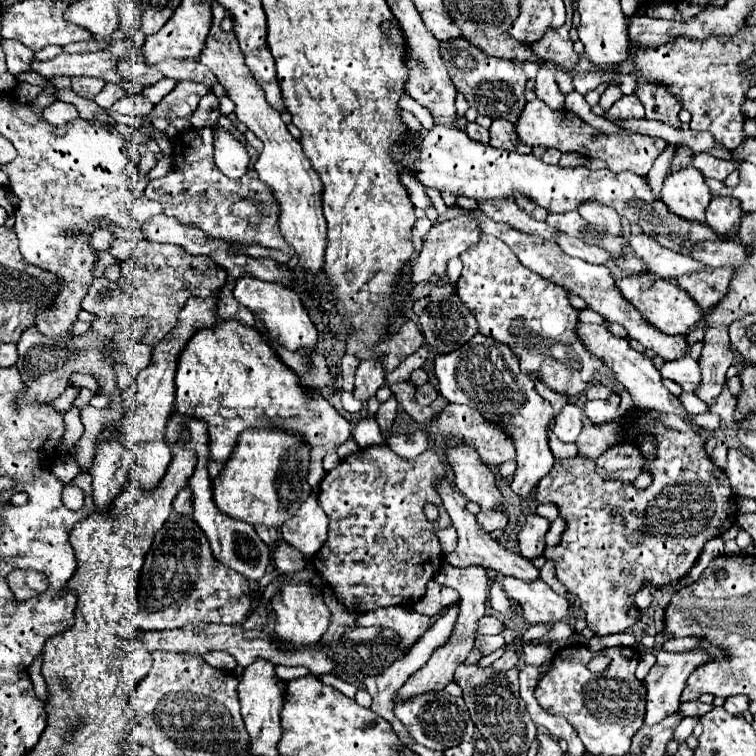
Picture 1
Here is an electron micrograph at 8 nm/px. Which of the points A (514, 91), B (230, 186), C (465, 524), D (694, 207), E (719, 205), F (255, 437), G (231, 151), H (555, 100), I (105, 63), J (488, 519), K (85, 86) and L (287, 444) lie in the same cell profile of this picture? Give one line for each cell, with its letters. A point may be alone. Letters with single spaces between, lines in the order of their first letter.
A
B
C
D
E
F L
G
H
I
J
K

